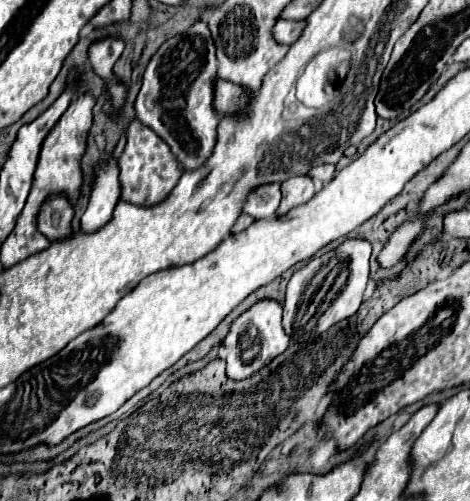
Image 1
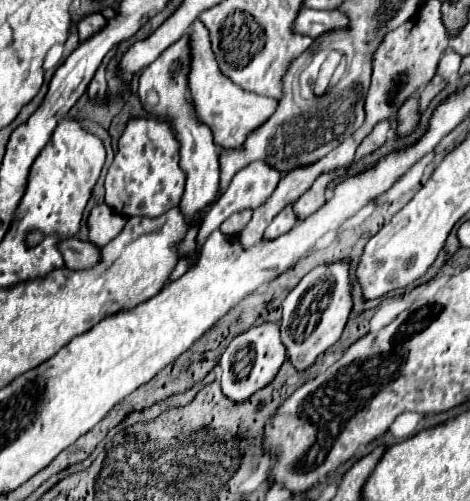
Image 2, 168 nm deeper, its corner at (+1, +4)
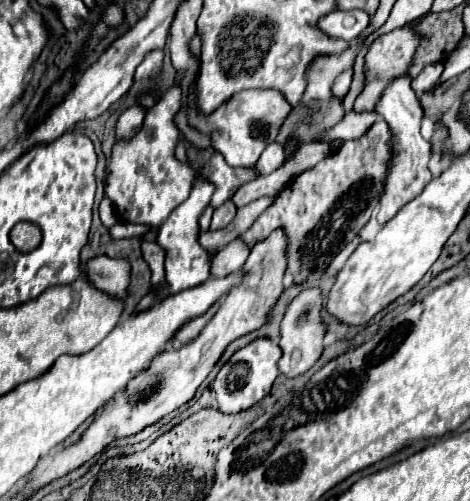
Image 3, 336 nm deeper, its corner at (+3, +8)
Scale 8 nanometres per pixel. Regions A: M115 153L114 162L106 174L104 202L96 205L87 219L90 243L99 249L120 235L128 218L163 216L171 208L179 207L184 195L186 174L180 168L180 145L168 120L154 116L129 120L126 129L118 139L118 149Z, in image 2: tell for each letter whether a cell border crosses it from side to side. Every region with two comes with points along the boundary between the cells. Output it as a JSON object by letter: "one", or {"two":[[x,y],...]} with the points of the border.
{"A":{"two":[[104,201],[113,211],[116,211],[126,219]]}}

